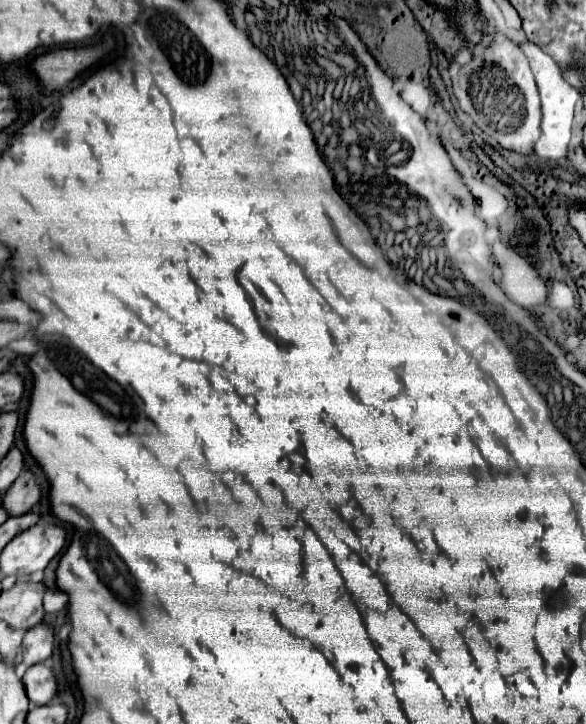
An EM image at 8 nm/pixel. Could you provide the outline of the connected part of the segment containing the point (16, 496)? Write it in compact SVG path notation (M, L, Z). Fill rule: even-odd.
M30 473L20 475L2 497L4 511L8 513L8 517L20 517L30 513L38 501L40 501L40 487Z

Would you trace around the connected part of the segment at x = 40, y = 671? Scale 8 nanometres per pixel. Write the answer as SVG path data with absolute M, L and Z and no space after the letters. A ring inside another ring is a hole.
M42 663L28 667L22 683L24 683L30 703L34 703L34 705L48 705L58 689L56 679L54 679L54 671Z

